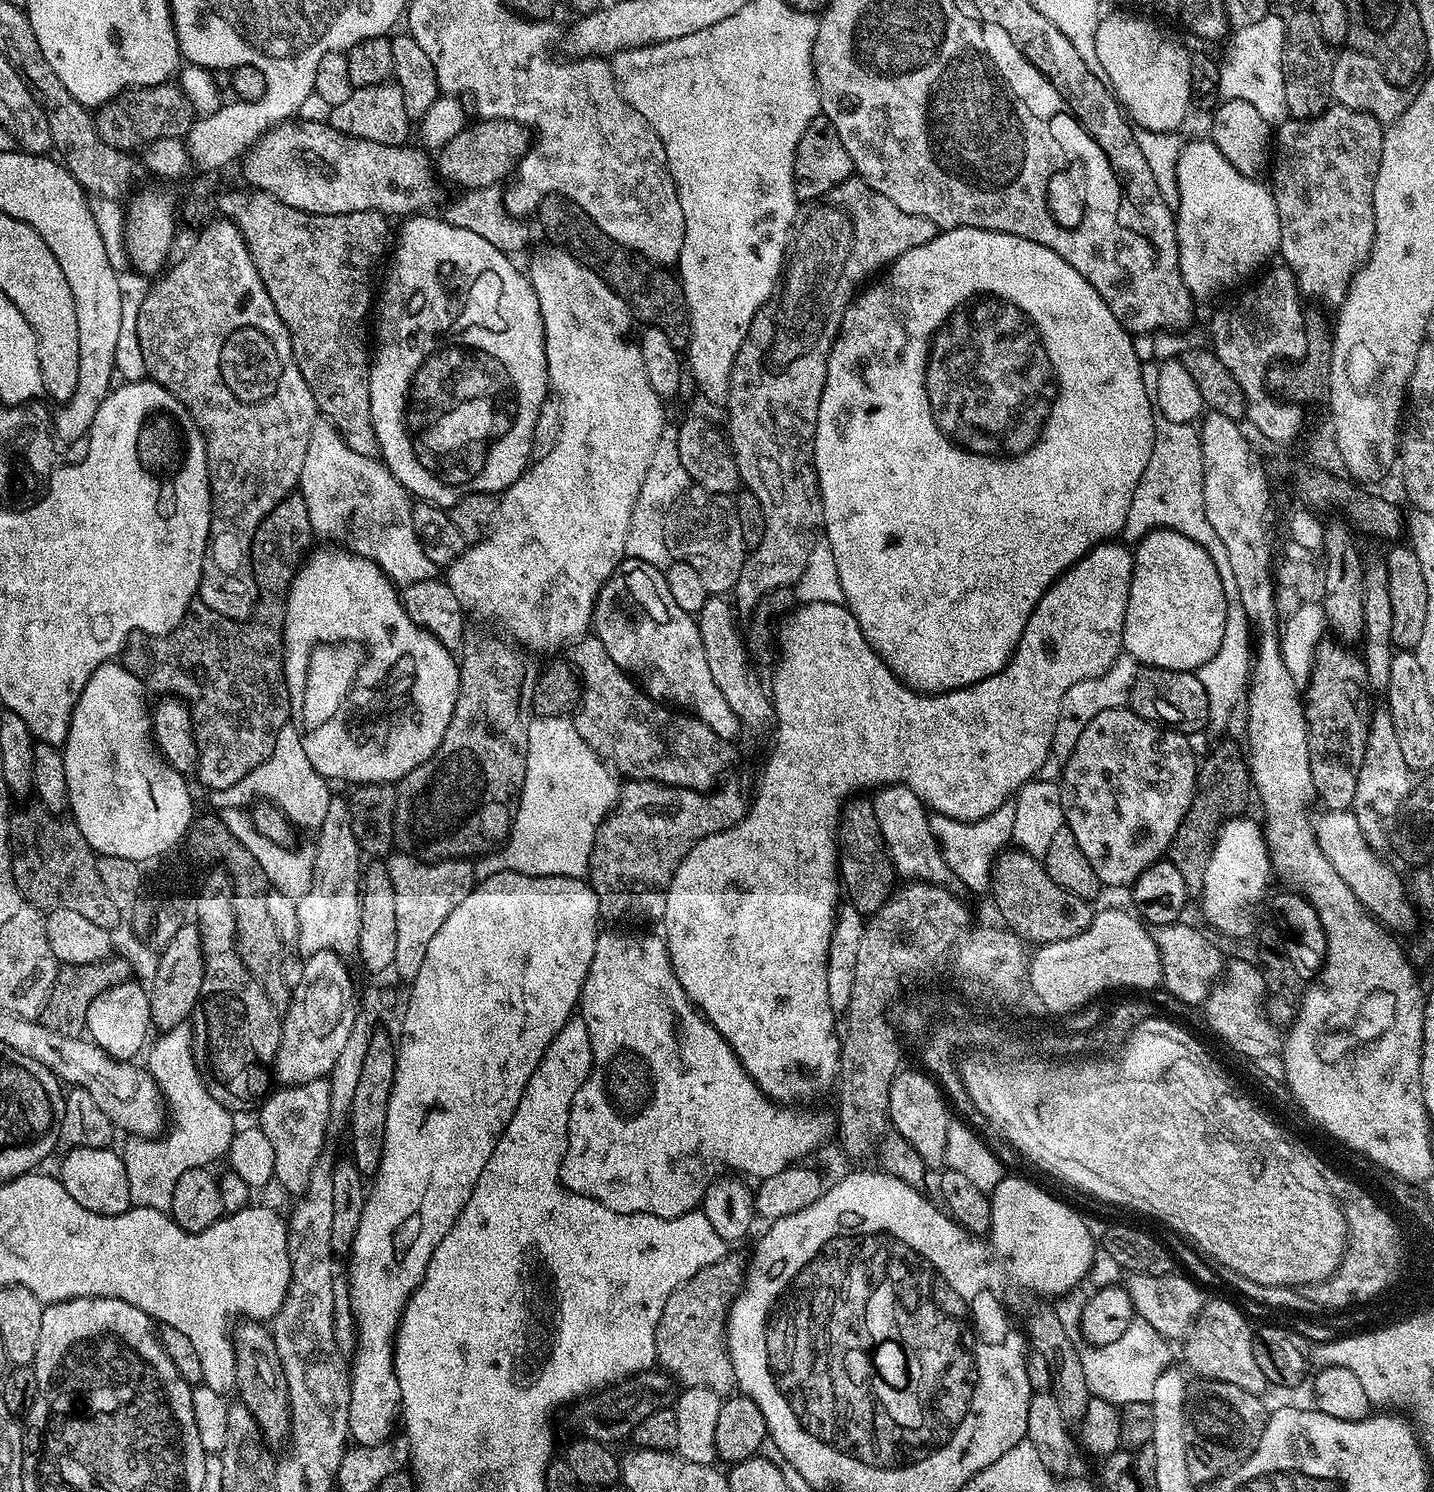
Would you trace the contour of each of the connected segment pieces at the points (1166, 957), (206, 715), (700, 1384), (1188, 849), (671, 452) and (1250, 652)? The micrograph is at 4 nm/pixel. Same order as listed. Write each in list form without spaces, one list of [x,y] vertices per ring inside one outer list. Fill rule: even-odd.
[[[1184,923],[1159,925],[1151,929],[1151,934],[1160,951],[1163,991],[1168,991],[1174,999],[1184,1004],[1200,1006],[1208,999],[1213,984],[1217,983],[1218,977],[1225,971],[1226,956],[1220,953],[1218,945],[1211,944],[1198,929]]]
[[[196,602],[189,608],[184,621],[173,632],[168,633],[167,636],[133,639],[122,653],[124,667],[129,668],[134,675],[143,679],[149,693],[156,692],[155,694],[178,696],[187,703],[188,708],[192,711],[192,727],[196,729],[197,749],[194,772],[195,775],[200,775],[201,782],[205,784],[205,789],[208,790],[226,790],[230,786],[242,782],[242,778],[246,778],[246,774],[250,774],[250,770],[265,764],[274,750],[274,742],[278,738],[278,730],[289,727],[290,720],[288,720],[288,715],[291,712],[293,715],[294,712],[294,705],[288,693],[286,678],[284,677],[284,642],[281,633],[277,629],[275,632],[268,624],[252,623],[231,620],[225,616],[220,616],[214,610],[210,610],[210,606]]]
[[[735,1254],[724,1256],[718,1262],[698,1270],[666,1298],[662,1318],[656,1327],[656,1359],[659,1367],[684,1388],[705,1388],[728,1394],[736,1388],[732,1363],[728,1357],[728,1341],[724,1339],[724,1326],[728,1310],[736,1295],[744,1287],[746,1260]]]
[[[1228,740],[1225,744],[1218,745],[1205,760],[1203,757],[1199,761],[1192,805],[1190,810],[1186,810],[1166,853],[1167,860],[1178,866],[1188,893],[1198,894],[1202,890],[1206,866],[1212,848],[1216,845],[1220,827],[1245,811],[1248,792],[1250,796],[1250,769],[1241,745],[1239,748],[1234,741]]]
[[[661,446],[654,450],[654,458],[650,458],[650,466],[646,470],[646,478],[642,482],[642,490],[634,502],[634,510],[630,518],[630,526],[626,534],[625,557],[641,560],[650,566],[665,570],[673,562],[668,553],[664,537],[664,519],[672,509],[676,499],[688,491],[689,481],[685,477],[682,463],[679,462],[678,450],[674,446]]]
[[[1157,419],[1154,450],[1134,490],[1134,498],[1130,502],[1130,514],[1124,523],[1122,536],[1125,541],[1139,542],[1154,528],[1169,528],[1198,542],[1198,546],[1202,546],[1202,550],[1210,554],[1215,568],[1218,569],[1218,578],[1222,578],[1222,590],[1228,603],[1226,628],[1222,630],[1222,644],[1218,646],[1214,658],[1210,658],[1201,668],[1197,668],[1195,674],[1198,682],[1202,682],[1202,690],[1206,690],[1207,731],[1224,732],[1236,712],[1236,707],[1239,704],[1241,707],[1248,690],[1254,659],[1254,637],[1246,618],[1246,610],[1242,610],[1242,598],[1238,598],[1238,585],[1230,566],[1230,557],[1226,554],[1226,546],[1222,546],[1222,538],[1214,534],[1214,526],[1210,526],[1206,518],[1204,459],[1200,433],[1192,424]]]

